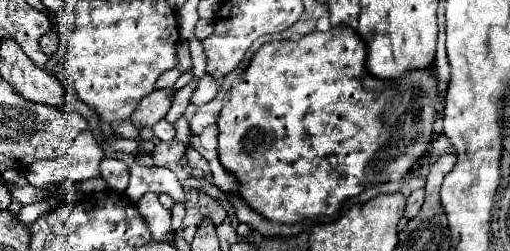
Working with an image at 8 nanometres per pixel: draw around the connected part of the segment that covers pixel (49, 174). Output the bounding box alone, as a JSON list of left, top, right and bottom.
[25,136,101,188]

